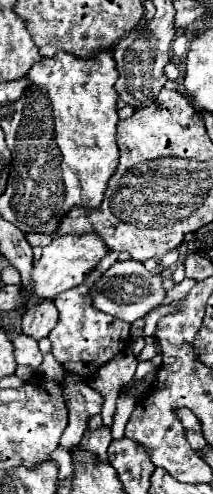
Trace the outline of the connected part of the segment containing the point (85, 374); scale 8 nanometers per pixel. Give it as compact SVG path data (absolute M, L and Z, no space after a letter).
M114 250L108 252L98 262L98 268L94 268L94 272L90 272L90 276L82 284L74 286L54 298L54 306L58 310L58 324L52 328L48 338L52 342L54 358L70 374L78 372L82 378L90 378L102 364L112 360L124 348L124 342L130 342L130 324L126 324L114 316L106 316L90 306L90 294L88 294L90 286L98 280L98 276L102 276L102 272L106 272L116 262L116 258L118 258L118 252L114 252Z

